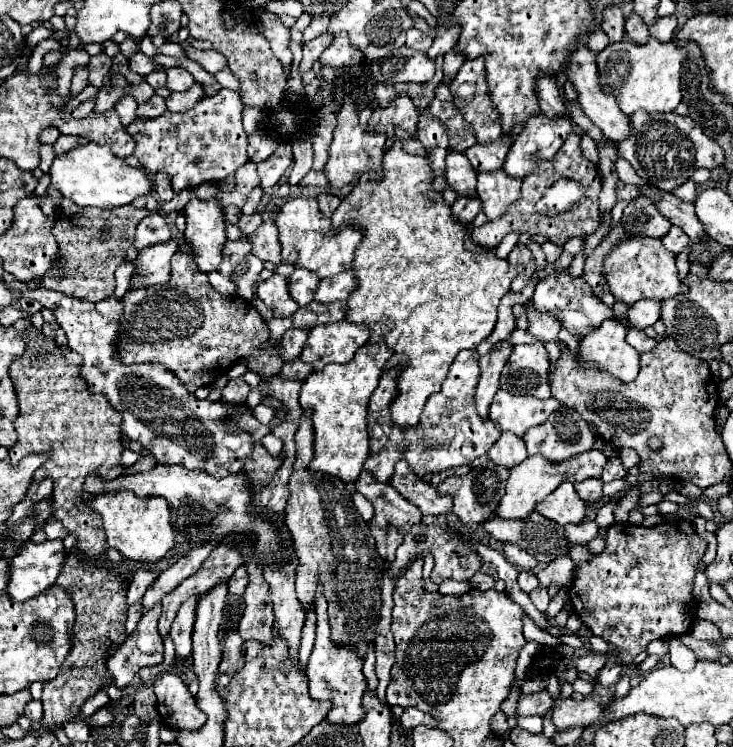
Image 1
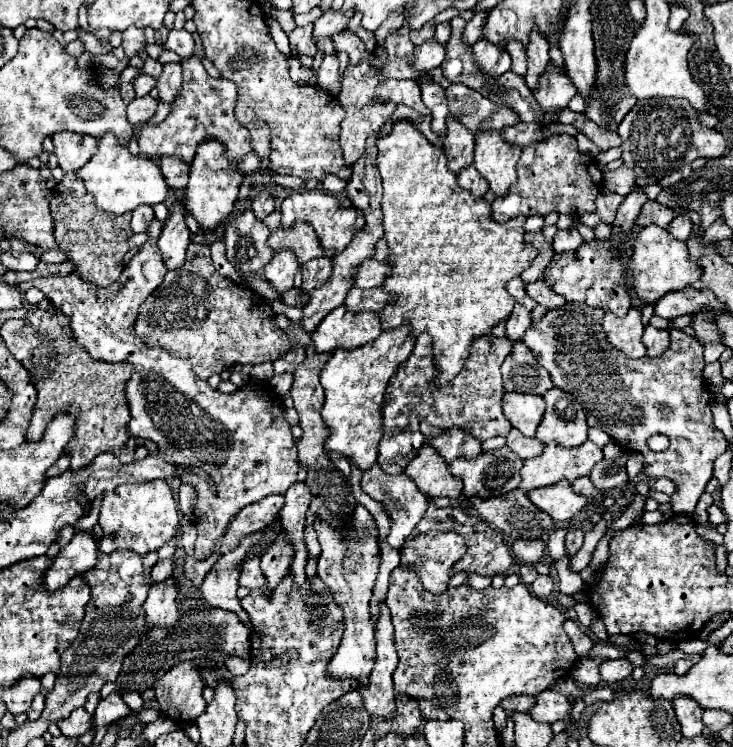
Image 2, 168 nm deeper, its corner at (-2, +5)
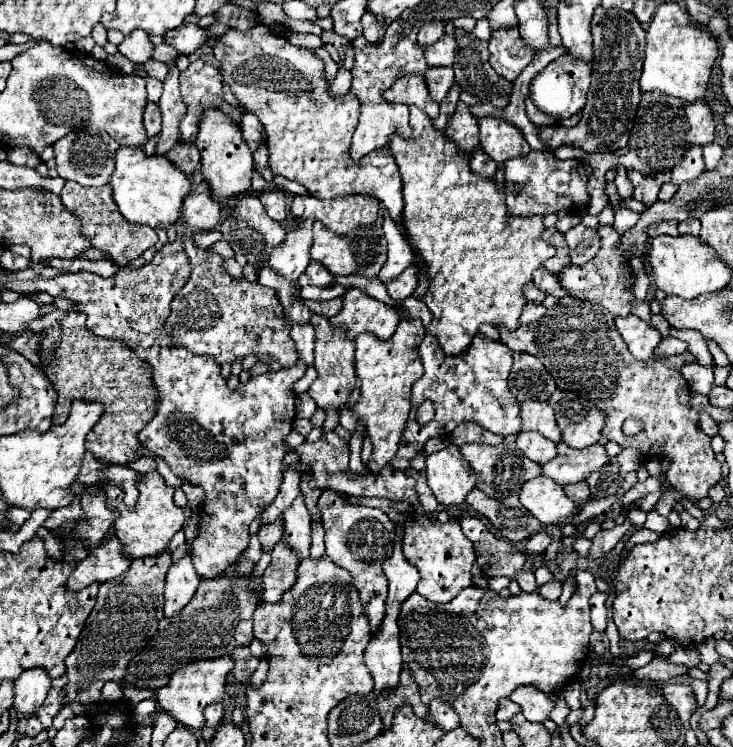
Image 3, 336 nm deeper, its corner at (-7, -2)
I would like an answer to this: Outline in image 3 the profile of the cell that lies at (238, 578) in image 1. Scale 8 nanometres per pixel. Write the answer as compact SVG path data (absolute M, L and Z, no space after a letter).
M282 540L272 549L271 557L271 563L261 577L263 601L277 603L281 595L295 583L295 571L297 571L299 559Z

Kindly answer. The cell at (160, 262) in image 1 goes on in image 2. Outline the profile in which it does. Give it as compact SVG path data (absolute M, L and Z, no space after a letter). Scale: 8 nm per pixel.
M180 200L180 202L174 202L174 210L166 220L162 236L158 240L158 246L168 270L180 268L184 264L188 244L190 244L190 230L186 226L186 206L184 206L184 200Z

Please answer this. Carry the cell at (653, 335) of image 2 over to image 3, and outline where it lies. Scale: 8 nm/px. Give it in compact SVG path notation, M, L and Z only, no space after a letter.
M665 337L661 343L655 347L655 357L669 357L669 355L679 355L687 349L687 343L675 337Z

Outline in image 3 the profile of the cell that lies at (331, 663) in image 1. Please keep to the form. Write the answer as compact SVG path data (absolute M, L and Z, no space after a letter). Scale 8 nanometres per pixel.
M325 489L319 497L319 511L323 517L323 529L325 529L325 547L327 557L337 567L343 567L349 571L353 585L357 587L359 599L363 603L365 615L369 619L371 631L375 633L377 627L381 627L381 619L385 617L385 599L387 599L387 579L381 569L385 557L393 553L395 543L395 529L391 519L381 509L361 507L361 505L349 505L345 499L341 499L331 489Z

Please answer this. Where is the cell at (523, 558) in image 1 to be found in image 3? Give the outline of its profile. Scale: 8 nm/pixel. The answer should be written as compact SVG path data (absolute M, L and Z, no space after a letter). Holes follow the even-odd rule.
M539 531L537 535L533 535L533 537L527 541L525 551L527 551L527 555L537 557L537 555L541 555L541 553L547 549L549 543L551 543L551 537L549 537L545 531ZM529 543L531 543L531 545L529 545Z

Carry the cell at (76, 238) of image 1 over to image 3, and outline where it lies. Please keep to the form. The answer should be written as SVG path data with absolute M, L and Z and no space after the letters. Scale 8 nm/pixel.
M67 181L59 197L65 209L75 211L75 215L81 219L81 235L87 235L87 239L91 241L91 247L105 253L105 257L113 261L119 269L129 267L137 257L143 255L145 249L157 243L157 233L151 227L133 225L123 219L123 215L117 211L117 205L113 205L111 189L107 185L95 189L95 187L83 187L79 183Z

